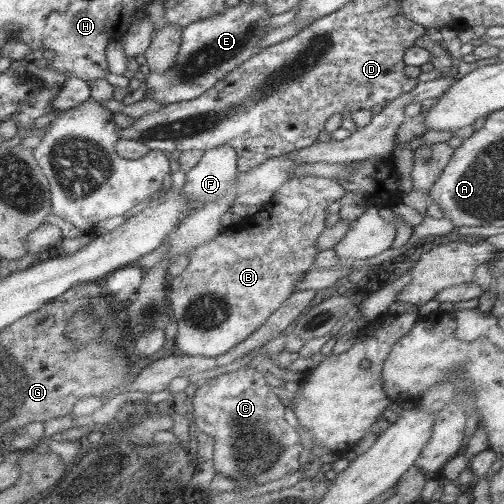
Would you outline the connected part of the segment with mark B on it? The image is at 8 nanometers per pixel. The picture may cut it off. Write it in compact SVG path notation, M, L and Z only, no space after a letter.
M300 176L287 179L272 192L267 228L261 232L249 232L251 236L239 238L239 232L229 232L231 226L219 232L213 240L197 246L189 253L186 268L168 283L172 317L176 320L174 336L176 352L186 356L212 358L225 354L257 330L273 314L279 305L295 292L295 282L313 269L319 251L315 244L319 234L326 228L326 207L335 200L344 200L345 192L333 178Z

